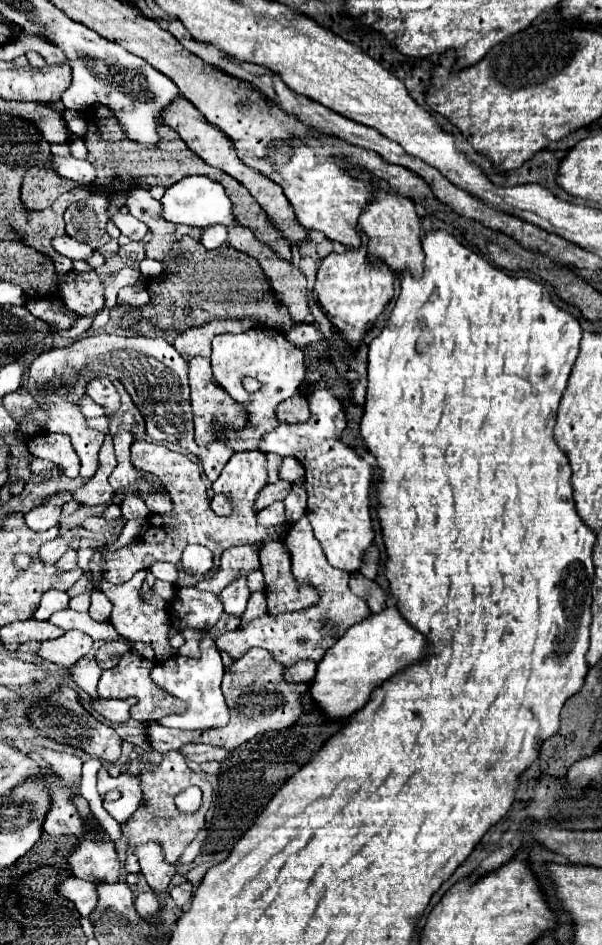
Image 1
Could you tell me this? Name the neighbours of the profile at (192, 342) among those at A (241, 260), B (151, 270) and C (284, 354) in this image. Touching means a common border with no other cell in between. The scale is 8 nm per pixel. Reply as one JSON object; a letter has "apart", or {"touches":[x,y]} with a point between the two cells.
{"A":{"touches":[224,318]},"B":"apart","C":{"touches":[231,333]}}

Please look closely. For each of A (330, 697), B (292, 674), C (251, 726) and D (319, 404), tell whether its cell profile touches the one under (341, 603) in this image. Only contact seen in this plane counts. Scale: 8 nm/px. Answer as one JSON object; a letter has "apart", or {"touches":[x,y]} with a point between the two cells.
{"A":{"touches":[342,634]},"B":{"touches":[300,660]},"C":{"touches":[265,650]},"D":{"touches":[322,548]}}

